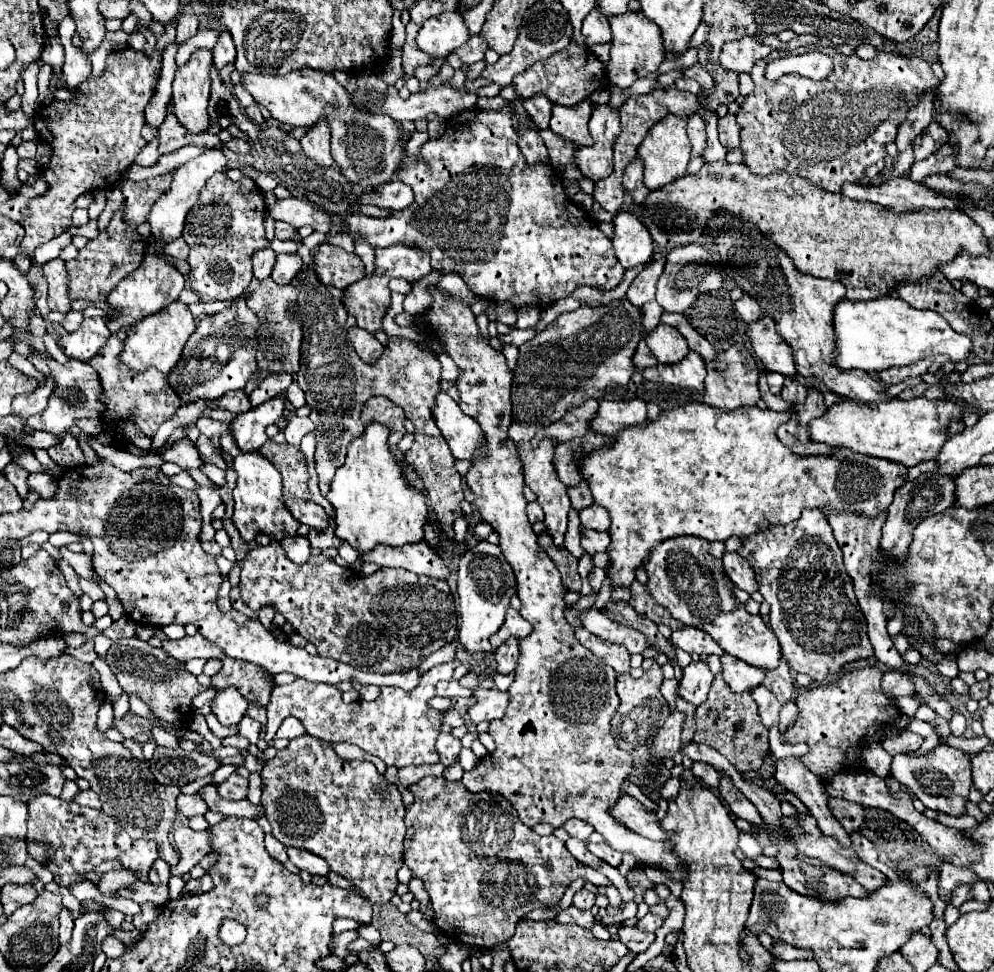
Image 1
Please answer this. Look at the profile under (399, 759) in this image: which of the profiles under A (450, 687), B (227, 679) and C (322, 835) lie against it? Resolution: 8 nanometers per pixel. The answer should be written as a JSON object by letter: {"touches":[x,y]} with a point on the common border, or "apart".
{"A":{"touches":[437,683]},"B":{"touches":[270,695]},"C":{"touches":[317,737]}}

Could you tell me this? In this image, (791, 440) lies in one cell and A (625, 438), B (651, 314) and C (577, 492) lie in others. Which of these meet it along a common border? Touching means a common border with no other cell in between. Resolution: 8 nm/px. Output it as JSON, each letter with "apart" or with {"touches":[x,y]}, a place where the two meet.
{"A":{"touches":[790,446]},"B":"apart","C":"apart"}

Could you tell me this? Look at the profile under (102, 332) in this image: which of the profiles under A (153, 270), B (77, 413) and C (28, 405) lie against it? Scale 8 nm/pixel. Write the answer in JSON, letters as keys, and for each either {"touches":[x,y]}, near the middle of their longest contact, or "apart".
{"A":{"touches":[108,325]},"B":{"touches":[79,359]},"C":"apart"}

